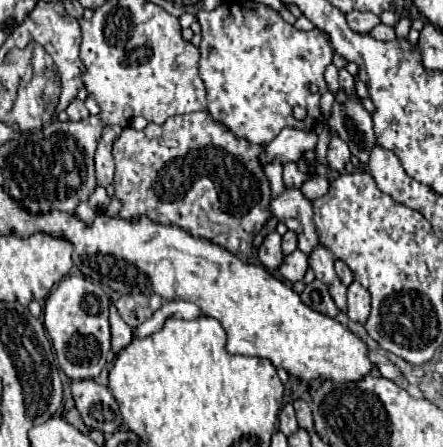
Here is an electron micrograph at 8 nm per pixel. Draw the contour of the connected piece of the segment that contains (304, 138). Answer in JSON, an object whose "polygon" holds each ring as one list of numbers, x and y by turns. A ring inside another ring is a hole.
{"polygon":[[284,128,270,144,266,144,264,154,260,156,262,162,298,162,306,152,314,150,316,134,312,130,296,130]]}

